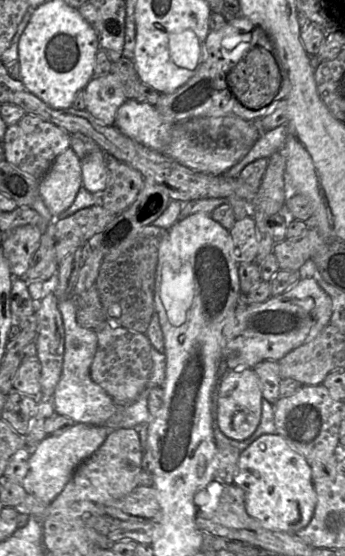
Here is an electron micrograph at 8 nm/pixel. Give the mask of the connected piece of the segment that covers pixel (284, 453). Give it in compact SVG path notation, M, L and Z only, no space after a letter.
M264 434L241 451L233 483L244 492L245 509L262 527L295 534L311 520L317 494L308 461L280 434Z

